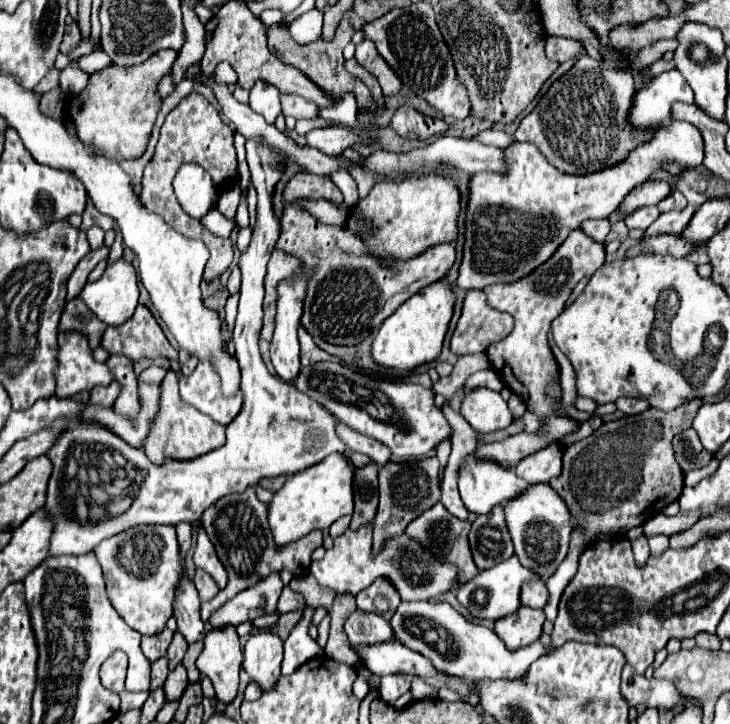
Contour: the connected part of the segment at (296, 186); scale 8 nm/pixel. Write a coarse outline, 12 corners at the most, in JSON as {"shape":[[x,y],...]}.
{"shape":[[299,171],[285,185],[285,199],[293,203],[325,197],[343,203],[331,177]]}

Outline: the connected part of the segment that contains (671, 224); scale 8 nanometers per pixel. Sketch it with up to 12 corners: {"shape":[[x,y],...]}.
{"shape":[[695,207],[661,213],[643,239],[663,233],[681,233]]}

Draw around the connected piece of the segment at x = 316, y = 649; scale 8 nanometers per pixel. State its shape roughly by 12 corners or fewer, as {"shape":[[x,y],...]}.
{"shape":[[313,607],[285,641],[283,675],[293,673],[307,659],[323,653],[309,637]]}

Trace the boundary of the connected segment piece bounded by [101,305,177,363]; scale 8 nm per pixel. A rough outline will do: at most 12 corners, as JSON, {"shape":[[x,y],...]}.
{"shape":[[145,305],[119,327],[107,325],[109,355],[177,359]]}

